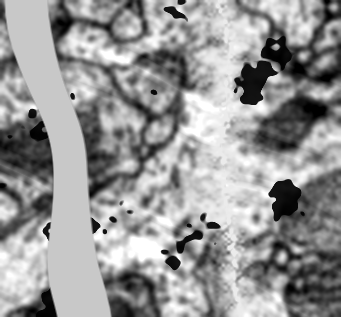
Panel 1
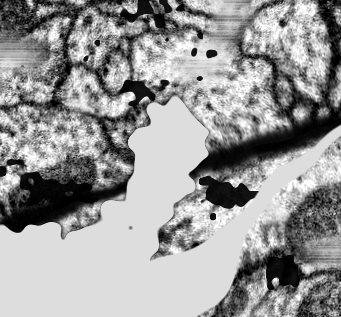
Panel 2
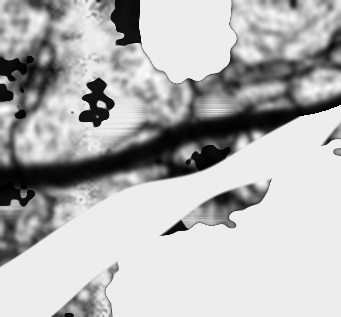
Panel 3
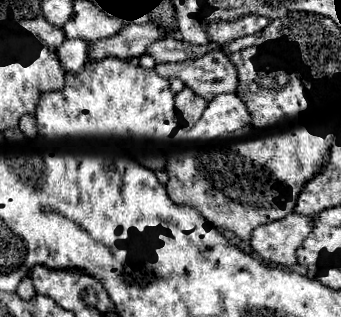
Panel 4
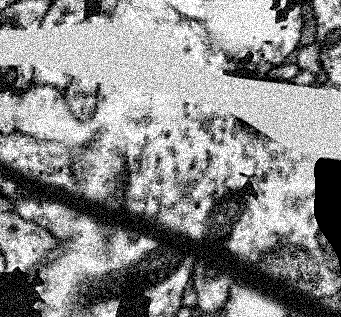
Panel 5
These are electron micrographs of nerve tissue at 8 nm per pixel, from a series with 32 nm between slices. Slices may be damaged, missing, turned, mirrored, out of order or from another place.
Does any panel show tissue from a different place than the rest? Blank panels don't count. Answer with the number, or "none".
3

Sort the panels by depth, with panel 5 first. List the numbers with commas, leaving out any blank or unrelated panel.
5, 4, 2, 1

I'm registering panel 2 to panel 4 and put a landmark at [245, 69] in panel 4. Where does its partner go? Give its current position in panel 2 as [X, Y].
[59, 38]

